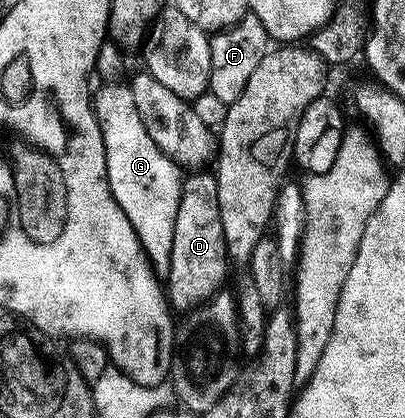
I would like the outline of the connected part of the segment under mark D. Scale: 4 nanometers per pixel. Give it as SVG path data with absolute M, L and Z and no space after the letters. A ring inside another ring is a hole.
M193 170L181 181L179 210L175 210L175 238L171 238L171 262L163 287L170 309L185 314L201 307L222 291L231 261L225 245L223 218L219 218L219 186L209 170Z

